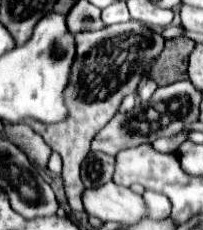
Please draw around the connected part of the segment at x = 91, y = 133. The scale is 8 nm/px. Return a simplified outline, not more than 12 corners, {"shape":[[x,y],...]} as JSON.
{"shape":[[135,20],[79,32],[65,106],[29,122],[61,154],[65,194],[83,210],[79,166],[135,94],[165,40]]}

